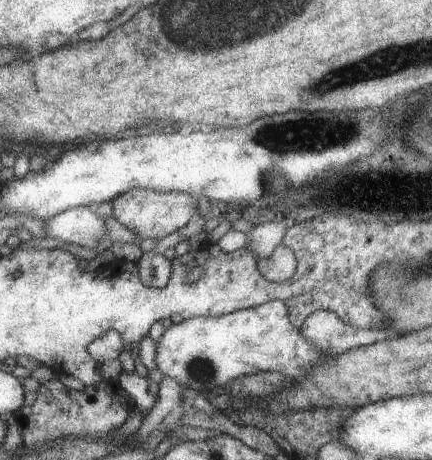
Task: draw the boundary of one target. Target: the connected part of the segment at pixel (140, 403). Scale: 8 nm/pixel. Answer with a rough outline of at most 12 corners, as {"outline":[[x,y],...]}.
{"outline":[[119,375],[120,390],[132,408],[149,414],[158,403],[160,385],[149,378]]}

